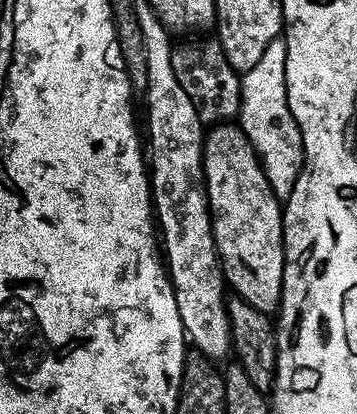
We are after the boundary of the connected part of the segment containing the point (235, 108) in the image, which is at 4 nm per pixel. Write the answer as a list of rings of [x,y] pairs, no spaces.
[[[197,35],[194,41],[177,41],[171,51],[171,67],[175,71],[175,79],[179,79],[179,87],[183,87],[183,91],[187,95],[187,99],[191,99],[191,107],[195,107],[195,111],[199,115],[202,126],[212,127],[222,123],[229,123],[240,114],[241,111],[241,77],[231,67],[231,63],[227,63],[227,55],[223,51],[221,42],[216,36],[201,37],[205,35]]]

